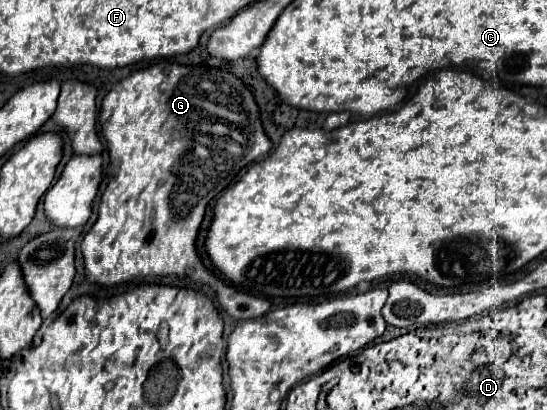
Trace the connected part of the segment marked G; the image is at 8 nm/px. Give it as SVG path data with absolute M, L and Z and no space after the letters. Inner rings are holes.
M158 60L148 68L136 70L132 72L128 78L122 78L102 100L102 110L100 110L100 124L102 124L102 134L106 138L108 150L110 150L110 164L108 164L108 174L110 174L110 182L108 188L102 196L100 202L100 210L98 210L98 220L92 226L92 230L84 236L82 240L82 254L84 254L84 270L90 282L102 284L102 286L114 286L120 282L130 282L130 280L144 280L146 276L188 276L194 282L204 282L210 288L214 288L218 292L218 300L222 304L222 308L234 316L234 318L244 318L244 320L252 320L252 318L260 318L262 314L266 314L270 310L270 300L266 298L258 298L258 296L250 296L246 292L238 292L232 286L228 286L222 278L218 278L214 272L210 272L204 264L202 258L196 250L196 238L206 214L206 208L210 204L210 200L214 196L218 196L224 188L230 186L230 182L242 172L242 168L246 168L248 164L256 162L258 158L266 156L272 148L272 142L268 140L264 128L262 128L262 120L260 120L260 108L254 100L254 94L242 84L240 78L236 78L232 72L222 70L222 68L212 68L212 66L186 66L186 64L178 64L178 62L170 62L170 60Z

